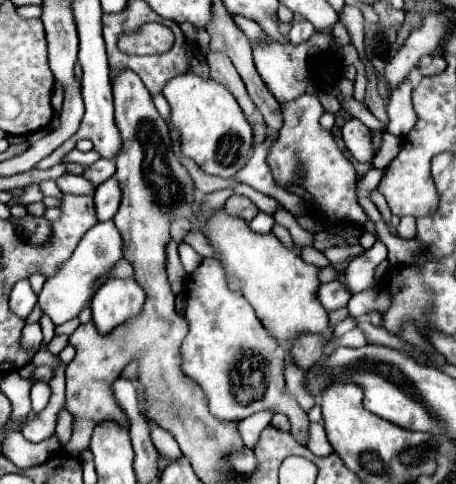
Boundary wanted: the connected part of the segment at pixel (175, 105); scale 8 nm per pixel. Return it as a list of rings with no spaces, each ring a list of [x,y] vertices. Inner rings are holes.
[[[191,70],[171,78],[163,94],[171,106],[171,124],[181,136],[183,156],[193,158],[207,174],[233,178],[245,166],[247,154],[253,148],[253,128],[245,120],[233,94],[223,84],[201,78]]]

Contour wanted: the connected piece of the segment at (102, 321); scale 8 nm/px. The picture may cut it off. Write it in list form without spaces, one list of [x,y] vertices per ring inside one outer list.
[[[107,278],[93,296],[93,322],[99,332],[109,332],[119,322],[139,314],[145,294],[133,278]]]

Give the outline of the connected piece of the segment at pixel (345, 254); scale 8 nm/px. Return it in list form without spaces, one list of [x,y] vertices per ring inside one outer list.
[[[357,244],[357,246],[347,246],[347,248],[337,248],[337,246],[333,246],[333,248],[327,248],[323,254],[329,258],[331,264],[341,264],[341,262],[345,262],[345,260],[349,260],[349,258],[361,256],[361,254],[363,254],[363,248],[361,248],[359,244]]]

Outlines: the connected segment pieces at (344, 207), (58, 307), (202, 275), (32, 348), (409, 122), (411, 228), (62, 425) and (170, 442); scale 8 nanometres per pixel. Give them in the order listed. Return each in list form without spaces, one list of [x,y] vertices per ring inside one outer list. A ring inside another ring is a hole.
[[[303,94],[295,102],[287,102],[283,110],[283,128],[279,130],[279,138],[275,146],[271,148],[271,154],[267,156],[267,162],[271,166],[271,172],[275,176],[275,182],[281,188],[287,188],[289,184],[303,186],[307,192],[313,194],[321,210],[329,216],[333,214],[339,220],[365,224],[369,216],[361,210],[355,198],[355,170],[353,164],[343,156],[339,146],[335,144],[331,132],[325,132],[319,126],[319,118],[323,116],[323,106],[319,102],[317,94]],[[301,166],[305,170],[303,178],[295,176],[295,168]]]
[[[109,222],[95,224],[77,244],[75,252],[71,254],[69,260],[65,260],[57,272],[45,280],[41,292],[39,292],[39,302],[41,309],[48,314],[55,326],[77,318],[77,314],[89,304],[91,294],[93,294],[93,284],[97,278],[107,276],[109,268],[121,258],[121,234],[117,226]]]
[[[203,258],[199,267],[190,274],[186,286],[189,334],[183,340],[183,372],[193,378],[209,398],[209,410],[221,420],[243,420],[261,410],[285,414],[291,422],[295,438],[307,442],[309,418],[285,392],[283,356],[285,350],[263,330],[255,318],[251,304],[229,290],[226,274],[215,258]]]
[[[35,322],[35,324],[25,324],[23,336],[21,336],[21,344],[23,344],[25,350],[35,355],[42,346],[42,340],[39,322]]]
[[[411,80],[403,82],[391,92],[387,114],[389,114],[389,132],[403,138],[413,128],[413,104],[411,104]]]
[[[413,216],[401,218],[401,224],[397,226],[397,232],[399,232],[401,238],[413,238],[415,236],[415,218]]]
[[[64,407],[59,415],[55,428],[55,433],[61,443],[61,446],[65,446],[69,442],[72,435],[73,417]]]
[[[151,426],[151,442],[167,462],[175,462],[177,458],[181,458],[181,450],[175,438],[169,432],[163,432],[159,426]]]

